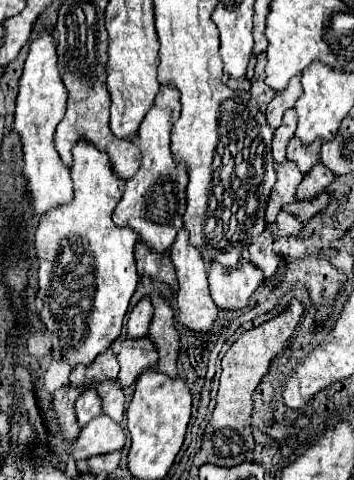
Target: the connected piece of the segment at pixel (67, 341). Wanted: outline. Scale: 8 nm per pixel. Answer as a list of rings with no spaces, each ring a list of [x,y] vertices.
[[[79,139],[73,149],[73,201],[49,209],[39,217],[39,227],[35,233],[35,249],[39,259],[39,297],[45,307],[41,311],[41,321],[45,323],[53,349],[59,349],[61,355],[69,361],[71,367],[79,363],[91,363],[99,353],[103,353],[121,333],[123,317],[129,309],[131,295],[135,293],[139,275],[135,267],[133,247],[139,239],[135,229],[129,225],[119,227],[113,223],[111,215],[121,197],[121,179],[113,171],[107,153],[95,149],[93,143]]]

